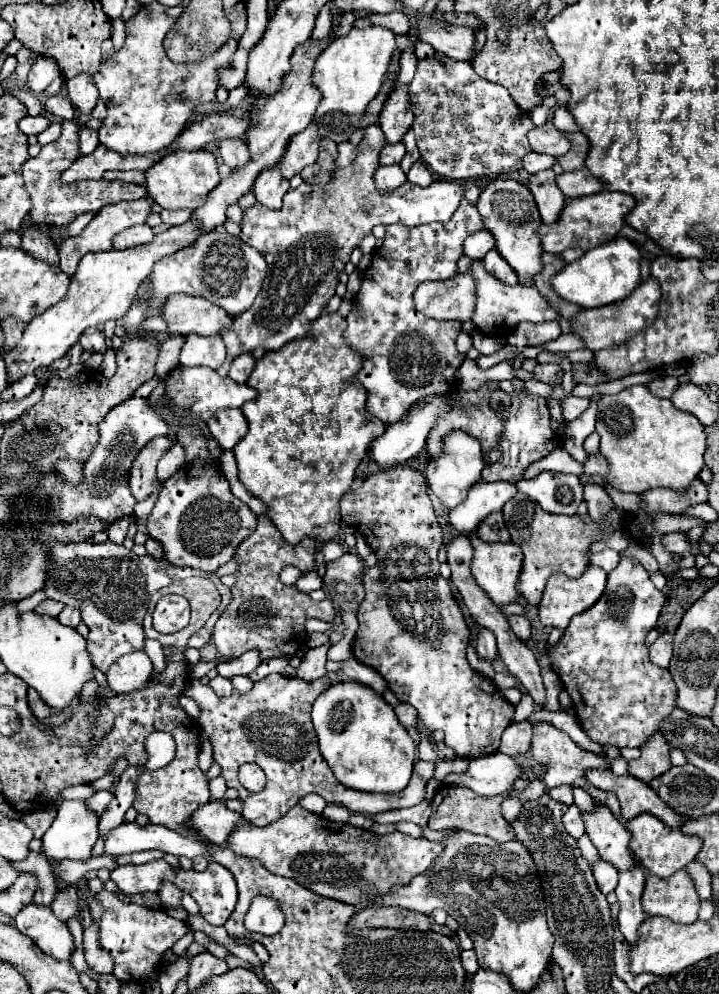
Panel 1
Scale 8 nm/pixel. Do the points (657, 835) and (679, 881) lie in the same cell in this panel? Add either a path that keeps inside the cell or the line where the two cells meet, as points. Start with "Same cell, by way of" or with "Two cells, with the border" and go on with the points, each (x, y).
Two cells, with the border (647, 874), (657, 876), (658, 878), (669, 878), (672, 874), (674, 874), (674, 872), (685, 869)

